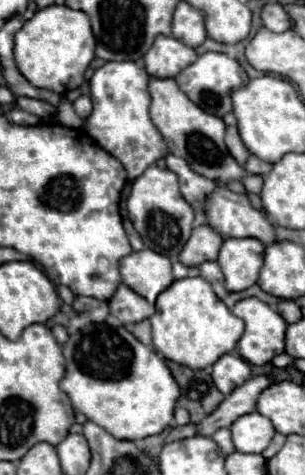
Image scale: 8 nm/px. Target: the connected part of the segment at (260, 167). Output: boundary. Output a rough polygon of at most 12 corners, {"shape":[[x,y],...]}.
{"shape":[[249,156],[245,170],[249,174],[271,172],[273,164],[259,160],[257,156]]}

